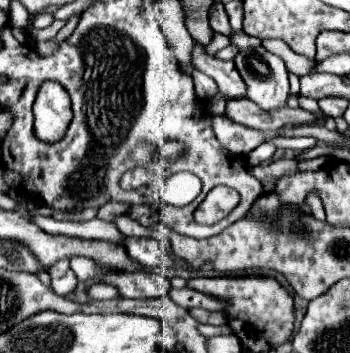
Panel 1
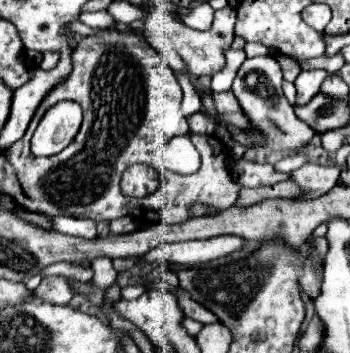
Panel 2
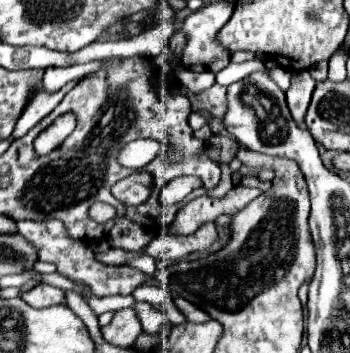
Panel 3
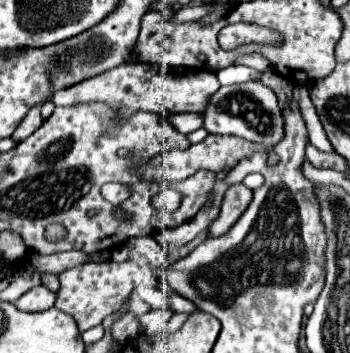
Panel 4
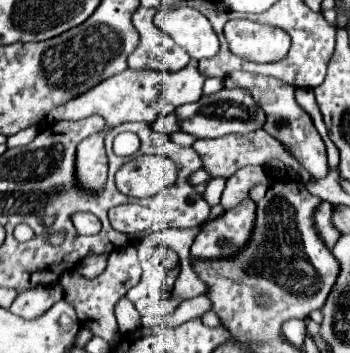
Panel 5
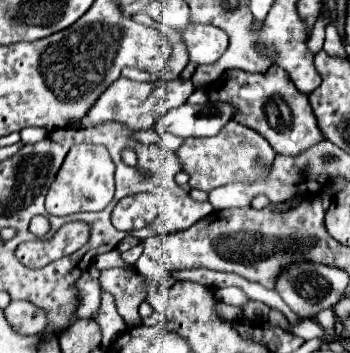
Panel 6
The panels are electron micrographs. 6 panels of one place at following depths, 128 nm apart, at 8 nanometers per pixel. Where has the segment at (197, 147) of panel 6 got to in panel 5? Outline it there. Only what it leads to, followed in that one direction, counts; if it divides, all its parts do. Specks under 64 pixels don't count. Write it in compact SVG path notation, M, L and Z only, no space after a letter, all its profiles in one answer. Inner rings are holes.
M264 130L248 132L248 134L230 134L230 136L222 136L222 138L214 138L214 140L202 138L202 140L194 142L194 150L200 154L202 168L208 172L210 178L230 178L236 170L240 170L248 164L268 164L270 160L282 160L288 170L288 176L292 176L292 180L298 180L302 184L306 184L310 180L310 174L304 172L304 168L300 164L296 164L296 160L290 156L290 152Z

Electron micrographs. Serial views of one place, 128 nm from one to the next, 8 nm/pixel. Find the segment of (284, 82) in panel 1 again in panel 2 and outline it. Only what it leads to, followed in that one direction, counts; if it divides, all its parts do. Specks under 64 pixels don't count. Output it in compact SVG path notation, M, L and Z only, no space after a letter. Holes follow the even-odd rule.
M274 56L248 58L232 84L232 92L242 112L248 116L252 130L260 132L266 138L266 146L270 150L298 150L310 144L314 130L296 118L292 104L286 100L282 92L282 70Z

